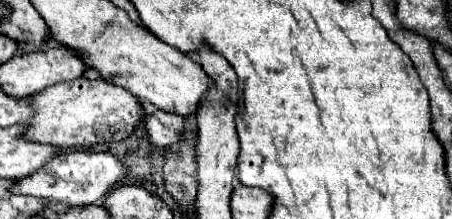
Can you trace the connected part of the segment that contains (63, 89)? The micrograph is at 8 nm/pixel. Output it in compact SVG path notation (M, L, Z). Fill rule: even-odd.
M84 76L72 82L60 82L52 88L38 92L30 98L30 106L32 116L24 138L64 150L124 140L140 124L140 116L144 116L142 104L130 92L104 78L88 80Z

